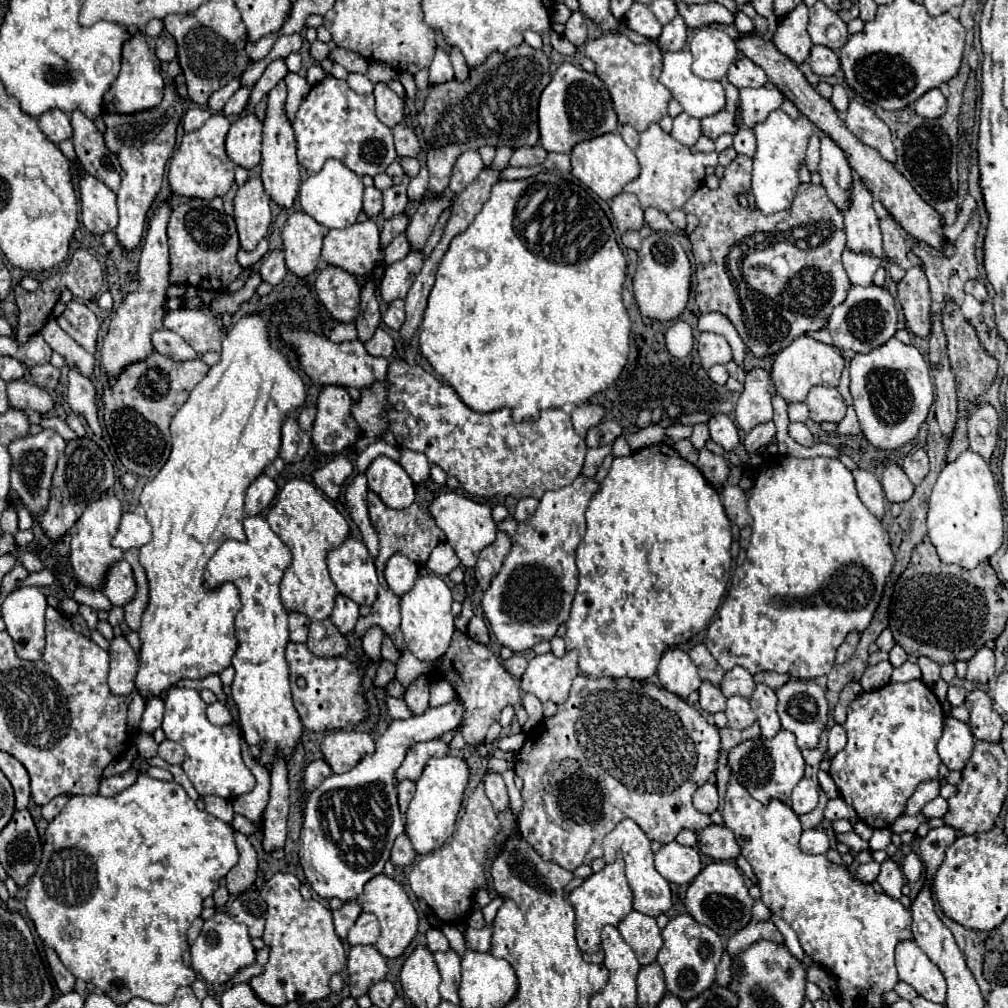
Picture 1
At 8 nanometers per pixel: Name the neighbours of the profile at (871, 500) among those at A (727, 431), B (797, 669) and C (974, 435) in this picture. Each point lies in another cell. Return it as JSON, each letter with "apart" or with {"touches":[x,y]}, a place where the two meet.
{"A":"apart","B":{"touches":[861,500]},"C":"apart"}

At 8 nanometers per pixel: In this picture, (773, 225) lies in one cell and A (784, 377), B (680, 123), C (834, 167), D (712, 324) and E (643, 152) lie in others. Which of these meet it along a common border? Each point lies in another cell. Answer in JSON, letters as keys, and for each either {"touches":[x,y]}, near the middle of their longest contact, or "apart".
{"A":{"touches":[789,344]},"B":"apart","C":{"touches":[829,198]},"D":{"touches":[731,323]},"E":{"touches":[692,195]}}

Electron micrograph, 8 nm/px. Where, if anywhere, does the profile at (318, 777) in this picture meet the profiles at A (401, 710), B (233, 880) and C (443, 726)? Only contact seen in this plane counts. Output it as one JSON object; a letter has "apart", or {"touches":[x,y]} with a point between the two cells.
{"A":"apart","B":"apart","C":{"touches":[319,784]}}

